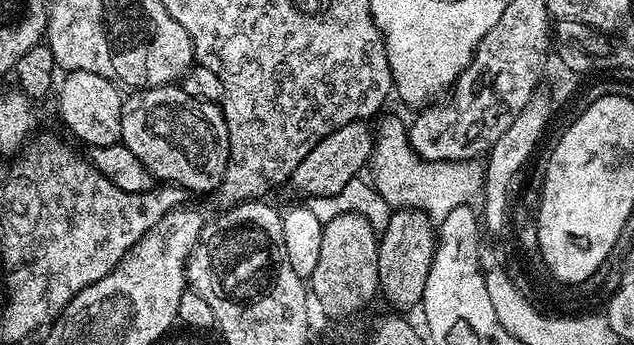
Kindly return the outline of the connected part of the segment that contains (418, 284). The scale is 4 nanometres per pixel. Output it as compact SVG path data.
M396 209L378 239L379 292L397 312L416 309L426 289L427 274L436 248L436 227L428 216L417 210Z

